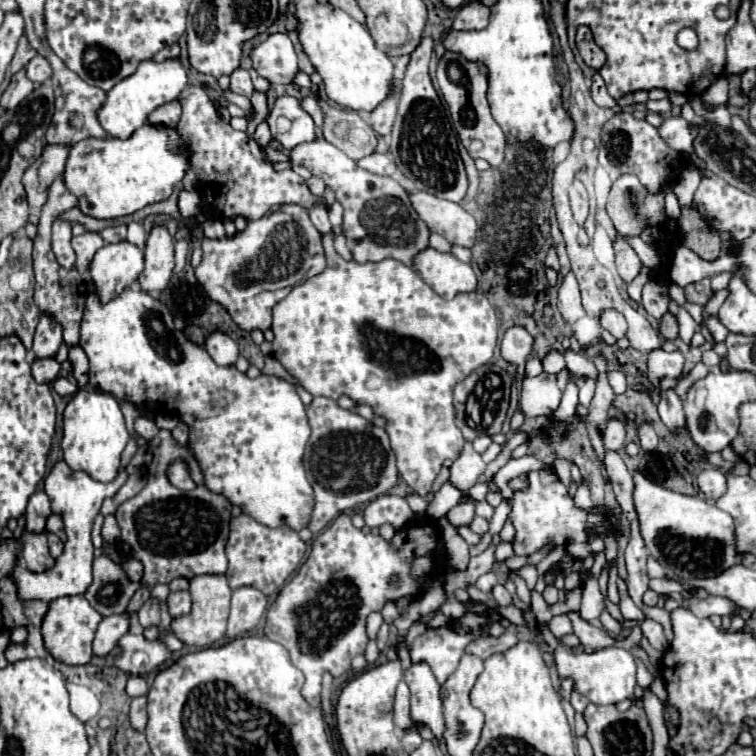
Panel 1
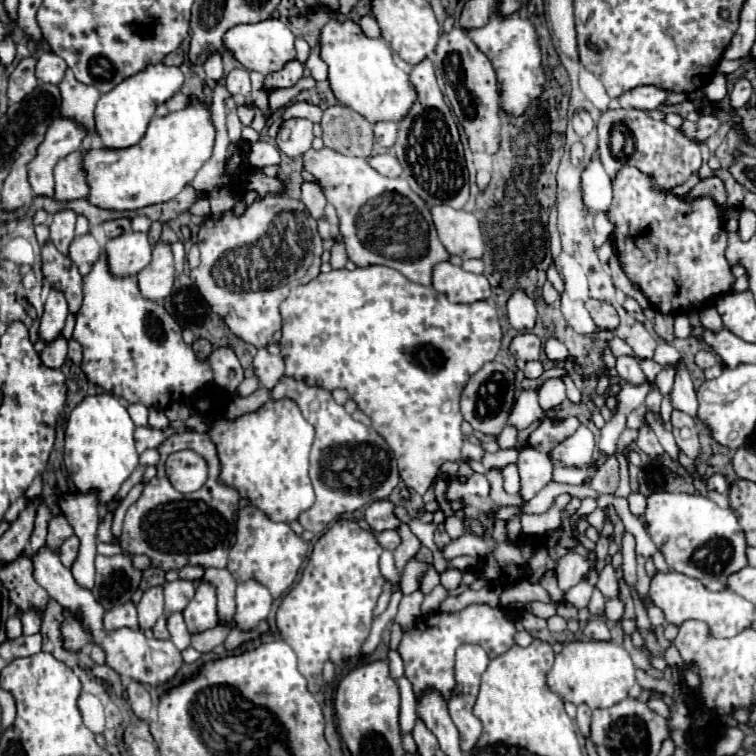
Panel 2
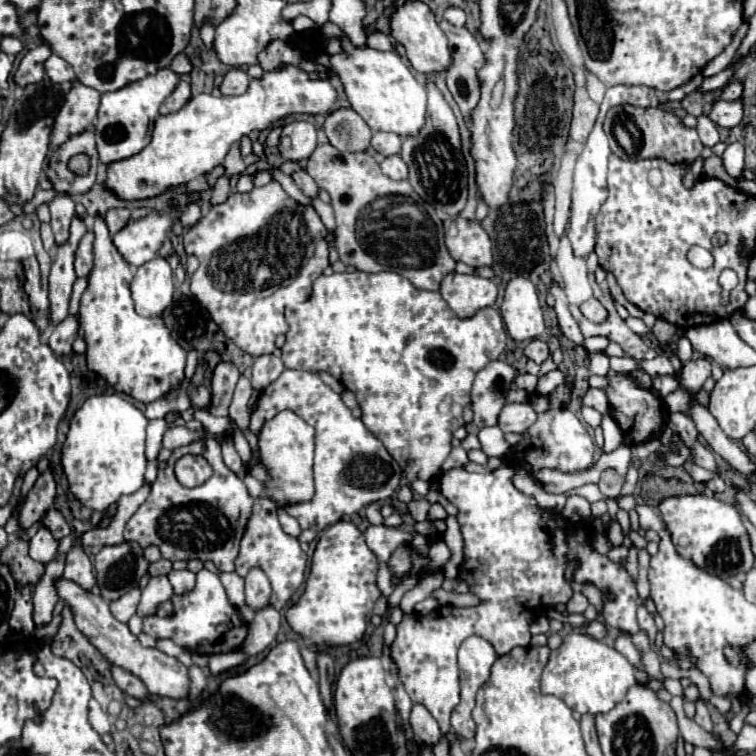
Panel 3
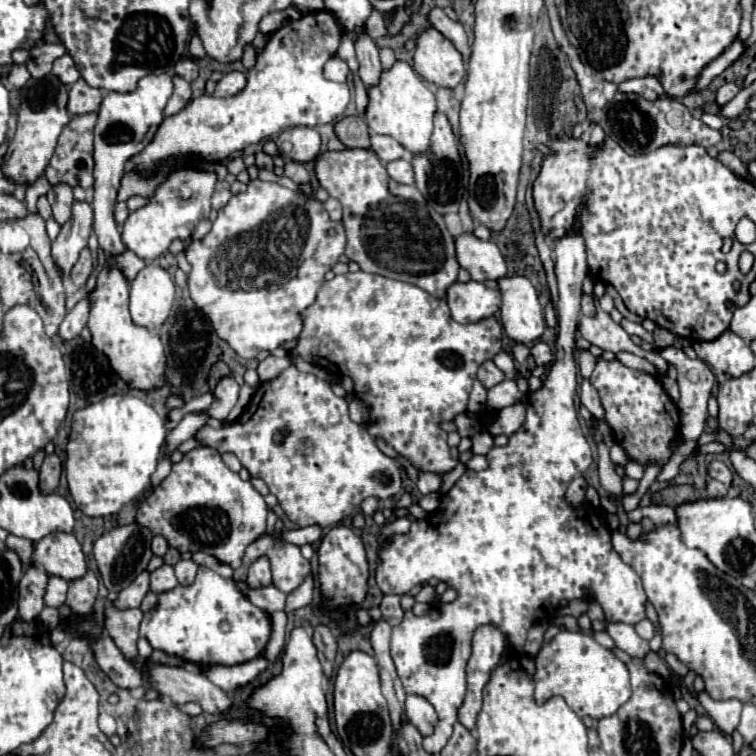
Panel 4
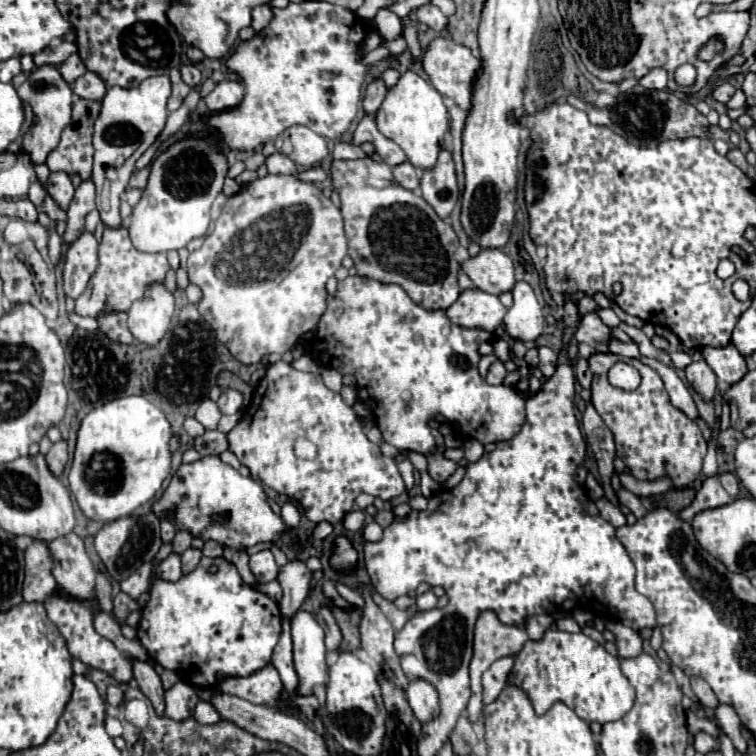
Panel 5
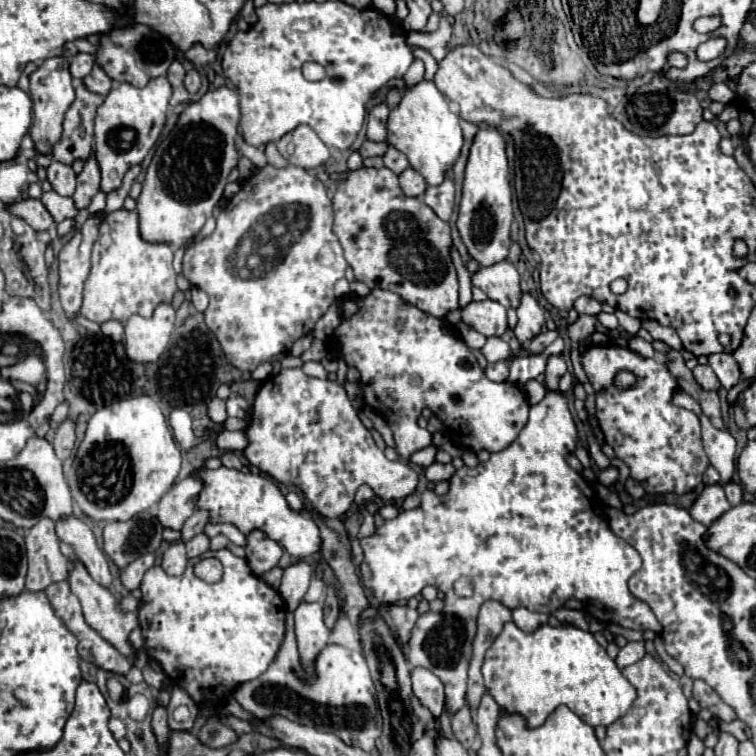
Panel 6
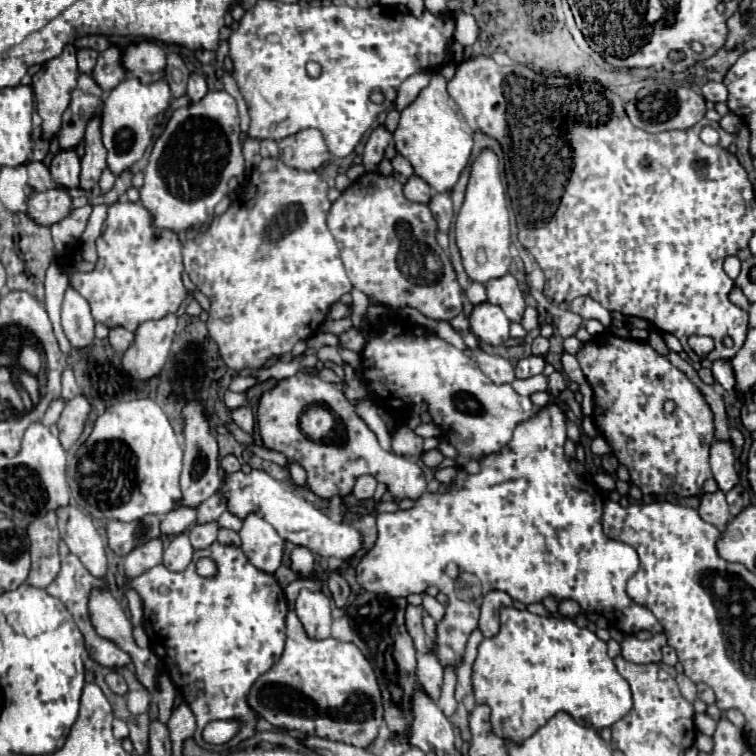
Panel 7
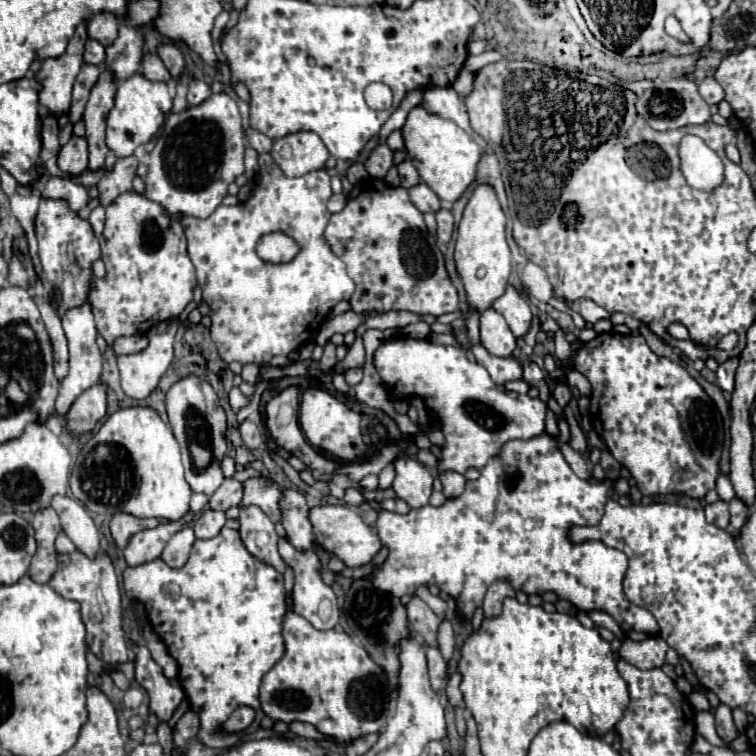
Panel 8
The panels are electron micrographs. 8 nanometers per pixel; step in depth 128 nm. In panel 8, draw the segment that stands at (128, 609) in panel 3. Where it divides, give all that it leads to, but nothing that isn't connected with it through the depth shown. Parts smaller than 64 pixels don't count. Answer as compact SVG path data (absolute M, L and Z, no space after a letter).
M188 512L180 522L170 522L170 524L160 524L154 530L144 530L132 536L130 544L124 548L124 558L128 566L140 566L146 562L152 562L160 558L166 542L176 534L184 524L194 519L194 513Z

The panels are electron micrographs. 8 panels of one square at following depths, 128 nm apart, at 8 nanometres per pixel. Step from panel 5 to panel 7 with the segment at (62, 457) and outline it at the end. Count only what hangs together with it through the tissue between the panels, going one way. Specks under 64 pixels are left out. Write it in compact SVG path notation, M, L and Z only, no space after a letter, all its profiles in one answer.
M76 396L64 406L62 416L58 420L60 444L64 450L70 450L74 442L80 438L88 412L90 412L90 404L88 400L84 400L84 396Z

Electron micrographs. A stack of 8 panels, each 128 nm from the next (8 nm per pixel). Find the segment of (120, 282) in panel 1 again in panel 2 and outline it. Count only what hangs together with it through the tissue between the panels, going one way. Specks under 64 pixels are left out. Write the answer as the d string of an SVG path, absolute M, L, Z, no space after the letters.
M126 232L108 240L104 246L110 274L118 278L136 276L144 266L150 264L150 252L152 246L148 242L148 234L142 232Z

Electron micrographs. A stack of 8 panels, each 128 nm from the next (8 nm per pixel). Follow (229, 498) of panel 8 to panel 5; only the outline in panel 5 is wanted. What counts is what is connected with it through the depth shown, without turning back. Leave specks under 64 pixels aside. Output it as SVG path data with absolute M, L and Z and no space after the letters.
M178 532L176 536L174 536L174 540L172 540L172 552L174 554L182 554L188 546L190 546L190 542L192 542L192 534L190 532Z

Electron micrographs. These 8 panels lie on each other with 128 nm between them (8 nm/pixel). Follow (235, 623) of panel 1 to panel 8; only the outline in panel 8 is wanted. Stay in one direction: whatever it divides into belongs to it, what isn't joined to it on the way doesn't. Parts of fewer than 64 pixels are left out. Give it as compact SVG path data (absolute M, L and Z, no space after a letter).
M256 506L240 510L240 538L246 550L260 562L270 564L278 572L284 572L284 560L278 554L278 534L272 520Z

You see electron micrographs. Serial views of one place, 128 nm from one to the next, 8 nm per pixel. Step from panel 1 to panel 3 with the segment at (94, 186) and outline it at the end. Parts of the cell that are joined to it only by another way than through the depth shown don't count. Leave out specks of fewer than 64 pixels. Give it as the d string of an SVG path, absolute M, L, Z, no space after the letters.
M282 66L280 72L266 72L260 80L250 80L250 88L240 96L222 96L220 100L214 100L212 94L198 94L198 96L190 98L182 110L156 118L156 124L152 130L152 140L144 150L140 150L136 156L108 164L104 186L108 192L118 196L120 200L144 200L144 198L160 196L166 190L182 186L182 184L210 172L214 166L222 164L230 146L234 142L238 142L244 134L250 134L252 130L264 130L272 122L276 122L284 116L290 116L294 112L298 112L298 114L328 114L328 112L332 112L334 100L336 100L336 90L332 88L330 82L310 80L308 72L302 72L294 66Z

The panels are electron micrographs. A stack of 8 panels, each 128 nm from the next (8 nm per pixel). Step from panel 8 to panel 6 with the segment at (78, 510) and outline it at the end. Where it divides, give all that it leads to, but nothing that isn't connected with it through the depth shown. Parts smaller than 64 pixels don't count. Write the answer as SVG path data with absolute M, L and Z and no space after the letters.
M68 518L68 520L60 520L56 524L56 534L62 542L70 544L76 552L76 556L84 562L84 566L88 568L90 576L102 584L104 588L110 588L112 584L112 576L110 576L110 568L108 562L102 554L102 550L96 544L96 538L90 530L90 526L78 518Z

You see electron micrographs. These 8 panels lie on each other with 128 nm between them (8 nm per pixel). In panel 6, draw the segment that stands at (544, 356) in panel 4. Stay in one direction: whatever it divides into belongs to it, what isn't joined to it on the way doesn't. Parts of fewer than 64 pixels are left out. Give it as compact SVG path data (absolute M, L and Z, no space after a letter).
M550 356L546 362L546 388L558 390L558 380L566 372L566 362L562 356Z

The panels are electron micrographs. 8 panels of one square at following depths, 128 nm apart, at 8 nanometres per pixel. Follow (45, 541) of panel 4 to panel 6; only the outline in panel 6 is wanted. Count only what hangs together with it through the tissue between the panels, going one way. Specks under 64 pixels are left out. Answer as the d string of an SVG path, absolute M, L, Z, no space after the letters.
M62 542L62 544L60 544L60 550L62 550L62 554L64 554L66 558L74 560L74 568L72 568L70 574L68 574L68 584L70 584L72 592L78 596L78 600L80 600L80 604L82 604L82 612L84 612L86 622L88 622L96 632L100 632L100 636L104 636L104 640L108 640L112 646L116 646L126 658L134 658L136 650L134 650L132 644L128 642L128 634L138 626L138 616L136 616L136 612L124 614L124 612L118 608L118 602L116 602L116 598L110 594L110 590L108 590L108 588L102 588L100 584L96 584L96 582L90 578L88 570L86 570L84 564L76 558L76 554L72 552L72 548L70 548L68 544Z

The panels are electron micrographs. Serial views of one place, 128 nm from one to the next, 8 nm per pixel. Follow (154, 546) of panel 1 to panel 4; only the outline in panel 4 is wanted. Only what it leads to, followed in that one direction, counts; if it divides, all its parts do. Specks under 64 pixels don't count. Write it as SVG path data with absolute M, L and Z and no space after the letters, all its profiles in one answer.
M198 446L184 454L178 464L172 464L172 472L162 480L162 484L144 500L138 508L134 522L148 528L154 536L164 536L168 546L176 548L178 552L206 552L214 556L218 562L228 564L232 570L240 568L242 556L248 544L264 534L266 530L266 516L268 506L260 492L250 484L244 482L236 472L232 472L210 446Z

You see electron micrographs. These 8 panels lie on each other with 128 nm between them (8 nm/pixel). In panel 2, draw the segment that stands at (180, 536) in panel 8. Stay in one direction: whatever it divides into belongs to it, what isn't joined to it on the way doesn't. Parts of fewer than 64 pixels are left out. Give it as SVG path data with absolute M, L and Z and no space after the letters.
M156 586L150 588L148 592L144 592L140 604L138 604L138 620L140 620L140 628L148 630L154 628L156 620L162 616L164 612L164 588Z

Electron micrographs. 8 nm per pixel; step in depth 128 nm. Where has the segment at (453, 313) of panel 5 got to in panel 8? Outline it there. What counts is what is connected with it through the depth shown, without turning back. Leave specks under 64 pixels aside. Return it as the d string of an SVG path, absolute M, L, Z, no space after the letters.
M488 308L480 314L480 342L490 354L502 358L512 356L512 350L516 348L514 334L510 332L504 316L494 308Z

